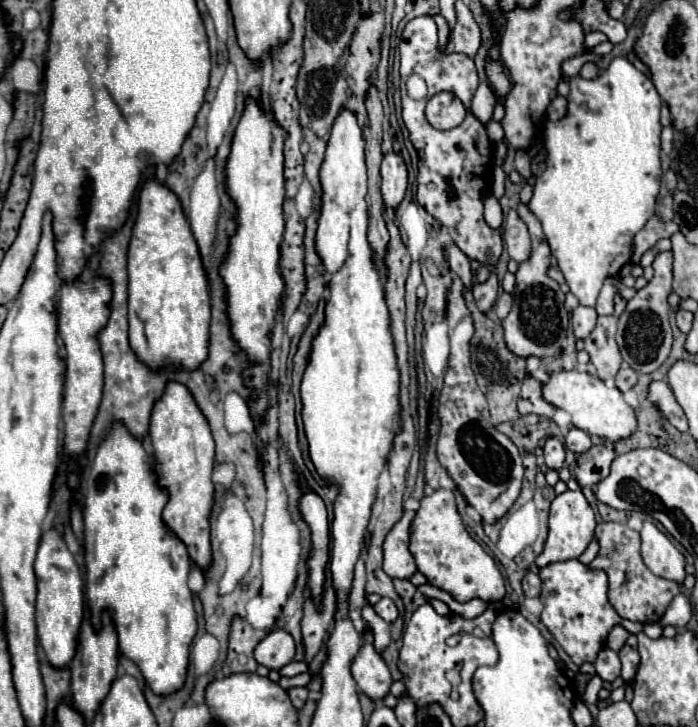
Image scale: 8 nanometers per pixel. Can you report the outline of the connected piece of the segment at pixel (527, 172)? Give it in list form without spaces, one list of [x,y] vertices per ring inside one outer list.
[[[518,150],[516,152],[516,160],[514,160],[514,166],[516,166],[516,170],[520,172],[520,176],[522,178],[530,178],[532,176],[532,170],[530,170],[530,156],[528,156],[528,152],[524,152],[524,150]]]

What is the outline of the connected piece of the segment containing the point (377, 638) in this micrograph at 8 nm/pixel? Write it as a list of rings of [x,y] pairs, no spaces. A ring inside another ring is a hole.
[[[364,606],[362,610],[362,620],[364,620],[364,632],[370,632],[374,636],[374,650],[384,652],[386,646],[390,644],[390,624],[384,622],[372,606]]]

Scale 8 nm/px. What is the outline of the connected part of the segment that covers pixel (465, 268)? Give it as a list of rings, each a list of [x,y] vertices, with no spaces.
[[[454,244],[448,248],[448,264],[450,264],[450,270],[454,270],[460,276],[460,280],[464,282],[464,286],[470,290],[472,288],[470,258],[466,258],[466,254],[458,246],[454,246]]]

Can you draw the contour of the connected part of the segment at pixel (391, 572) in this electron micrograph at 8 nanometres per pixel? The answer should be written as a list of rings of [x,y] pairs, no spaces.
[[[404,512],[400,522],[390,530],[384,542],[384,572],[390,578],[408,580],[416,572],[416,562],[408,550],[410,540],[410,522],[416,512]]]

